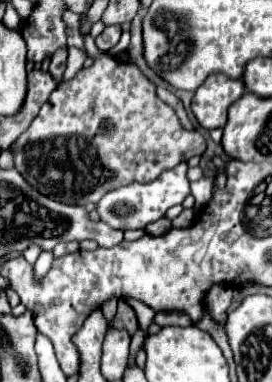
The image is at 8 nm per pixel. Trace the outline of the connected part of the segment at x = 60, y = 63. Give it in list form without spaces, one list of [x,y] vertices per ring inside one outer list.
[[[62,47],[62,49],[56,49],[54,55],[52,55],[52,61],[50,61],[50,73],[56,81],[62,79],[62,73],[66,69],[66,57],[68,57],[68,49]]]

